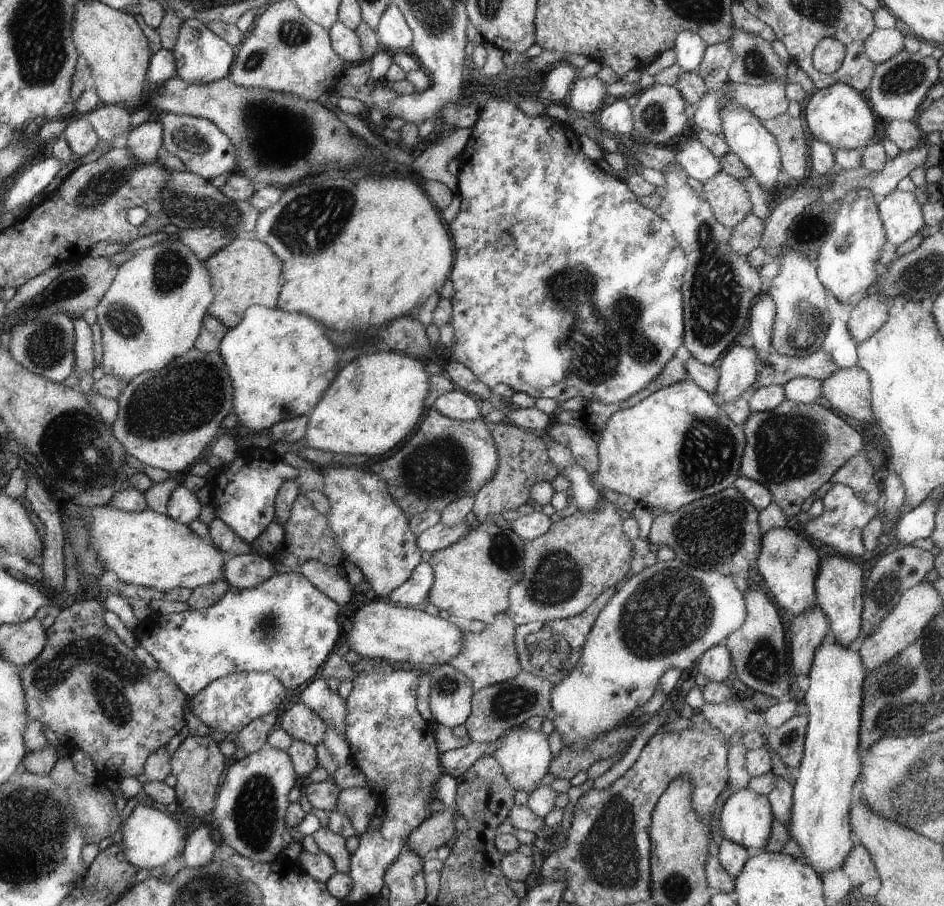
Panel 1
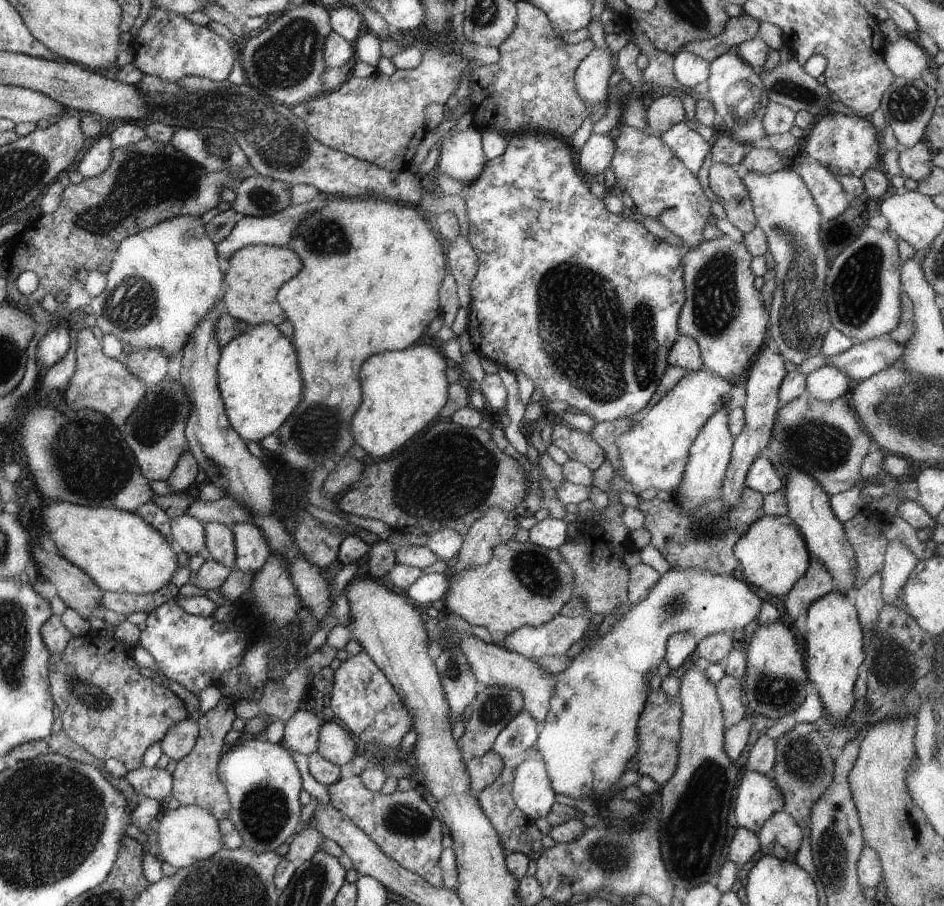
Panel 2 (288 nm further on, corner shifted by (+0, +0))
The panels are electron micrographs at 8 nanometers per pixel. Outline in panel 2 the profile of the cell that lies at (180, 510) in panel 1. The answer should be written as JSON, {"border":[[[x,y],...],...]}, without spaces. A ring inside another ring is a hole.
{"border":[[[183,514],[171,520],[171,540],[173,540],[173,546],[177,546],[179,552],[185,552],[185,556],[189,558],[193,554],[205,554],[203,524],[189,514]]]}

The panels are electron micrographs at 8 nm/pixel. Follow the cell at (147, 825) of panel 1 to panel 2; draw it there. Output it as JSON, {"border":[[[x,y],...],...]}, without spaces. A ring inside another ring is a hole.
{"border":[[[181,806],[175,810],[165,810],[159,818],[157,818],[157,856],[161,856],[161,864],[167,862],[169,866],[181,870],[187,866],[195,866],[195,862],[203,862],[205,858],[211,858],[213,854],[219,854],[223,846],[223,838],[219,834],[219,820],[215,820],[215,816],[211,816],[207,810],[197,808],[197,806]]]}

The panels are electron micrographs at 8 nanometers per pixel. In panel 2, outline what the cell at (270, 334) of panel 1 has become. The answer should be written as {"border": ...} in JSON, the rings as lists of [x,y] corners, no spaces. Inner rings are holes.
{"border":[[[257,324],[235,336],[221,348],[221,356],[217,362],[217,390],[231,428],[235,428],[235,432],[243,440],[247,440],[247,444],[259,444],[263,442],[263,438],[273,436],[275,430],[281,428],[283,422],[287,422],[287,416],[299,406],[299,402],[303,402],[303,372],[299,372],[297,354],[291,348],[291,342],[281,336],[281,332],[277,332],[273,324]]]}

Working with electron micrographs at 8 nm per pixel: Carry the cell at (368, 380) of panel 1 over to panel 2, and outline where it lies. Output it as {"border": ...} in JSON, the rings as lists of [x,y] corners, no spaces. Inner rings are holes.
{"border":[[[431,342],[399,352],[379,352],[375,358],[367,358],[361,378],[361,400],[351,416],[349,430],[353,444],[361,446],[373,458],[391,456],[417,432],[435,424],[439,410],[447,402],[445,358]]]}

